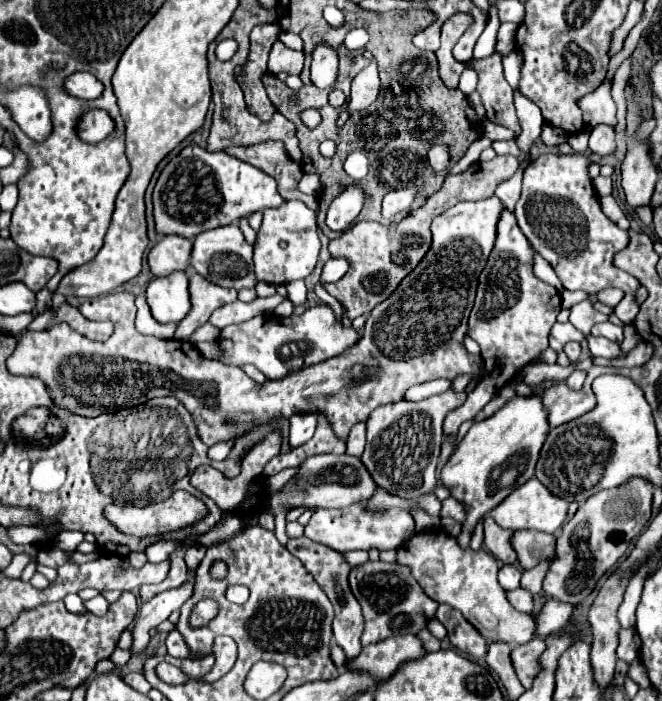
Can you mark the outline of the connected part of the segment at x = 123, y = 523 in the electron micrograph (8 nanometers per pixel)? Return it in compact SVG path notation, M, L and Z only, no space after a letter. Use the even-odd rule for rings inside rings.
M176 490L166 501L162 503L156 503L156 505L148 505L144 509L138 509L138 507L122 507L122 505L108 505L104 509L104 517L122 533L126 535L136 535L136 537L148 537L148 535L166 535L166 533L172 533L172 531L180 531L180 529L186 529L186 527L192 527L196 525L196 521L202 521L204 515L206 515L206 505L194 497L194 495L188 495L185 490Z

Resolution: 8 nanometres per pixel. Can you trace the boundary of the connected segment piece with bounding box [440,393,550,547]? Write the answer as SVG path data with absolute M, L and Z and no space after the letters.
M542 395L514 397L490 419L470 427L450 461L442 467L440 479L450 487L452 495L466 507L466 523L458 535L460 545L468 545L472 527L502 499L506 499L516 487L534 477L534 465L538 453L550 433L548 411L542 403Z

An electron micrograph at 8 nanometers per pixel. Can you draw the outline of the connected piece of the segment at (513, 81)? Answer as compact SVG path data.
M512 51L510 55L506 55L502 59L504 63L504 77L506 81L516 89L518 87L518 81L520 81L520 67L522 67L522 57L518 51Z

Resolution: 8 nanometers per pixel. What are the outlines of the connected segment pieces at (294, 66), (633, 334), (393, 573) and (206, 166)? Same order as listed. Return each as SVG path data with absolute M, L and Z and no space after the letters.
M276 41L270 50L268 73L277 75L284 72L288 75L300 75L304 66L304 53L287 48L281 41Z
M627 324L623 328L624 339L620 348L624 353L629 353L638 343L643 341L642 337L638 334L633 324Z
M368 561L364 565L352 567L350 573L350 589L358 599L366 627L362 633L362 645L382 641L392 635L406 635L406 633L420 633L428 627L428 621L436 615L438 603L428 599L416 579L406 565L400 563L382 563L382 561Z
M198 145L184 147L162 169L154 193L154 223L158 235L196 237L200 231L236 223L240 217L270 207L280 207L282 197L276 191L276 181L260 169L230 157L224 151L206 151Z

